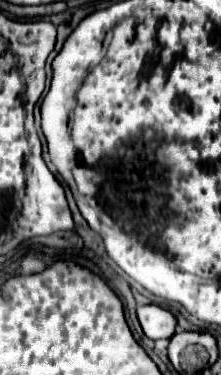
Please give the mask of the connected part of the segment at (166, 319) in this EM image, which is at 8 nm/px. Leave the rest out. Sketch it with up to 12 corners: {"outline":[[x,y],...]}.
{"outline":[[156,304],[136,314],[150,340],[170,338],[176,318]]}

